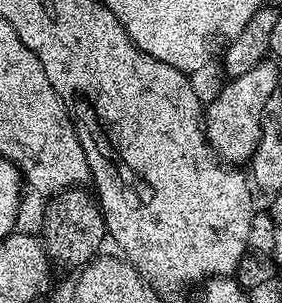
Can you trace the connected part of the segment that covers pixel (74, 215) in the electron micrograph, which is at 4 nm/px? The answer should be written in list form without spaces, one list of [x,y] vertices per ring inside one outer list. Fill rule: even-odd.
[[[85,187],[64,189],[61,193],[52,194],[45,203],[45,214],[43,215],[39,236],[45,250],[49,252],[50,262],[57,264],[58,261],[61,265],[70,265],[73,271],[80,270],[88,265],[94,257],[102,252],[101,244],[107,241],[105,216],[101,213],[101,205],[98,203],[96,196]]]

